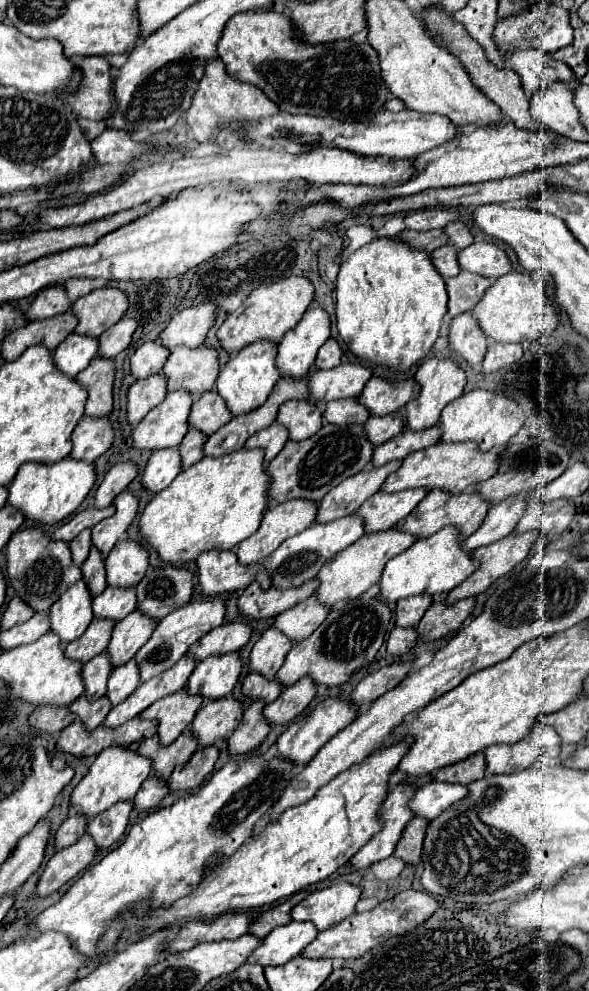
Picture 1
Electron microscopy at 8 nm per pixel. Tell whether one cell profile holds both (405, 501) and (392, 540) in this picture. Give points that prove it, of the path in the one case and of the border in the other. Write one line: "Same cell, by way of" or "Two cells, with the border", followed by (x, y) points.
Two cells, with the border (365, 535), (375, 535), (375, 533), (382, 533), (396, 527)

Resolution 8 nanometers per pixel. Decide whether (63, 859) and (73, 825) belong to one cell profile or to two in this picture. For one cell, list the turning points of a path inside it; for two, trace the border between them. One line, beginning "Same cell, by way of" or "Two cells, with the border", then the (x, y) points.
Two cells, with the border (55, 851), (63, 850), (68, 846), (72, 846), (72, 844), (76, 844), (87, 833)

